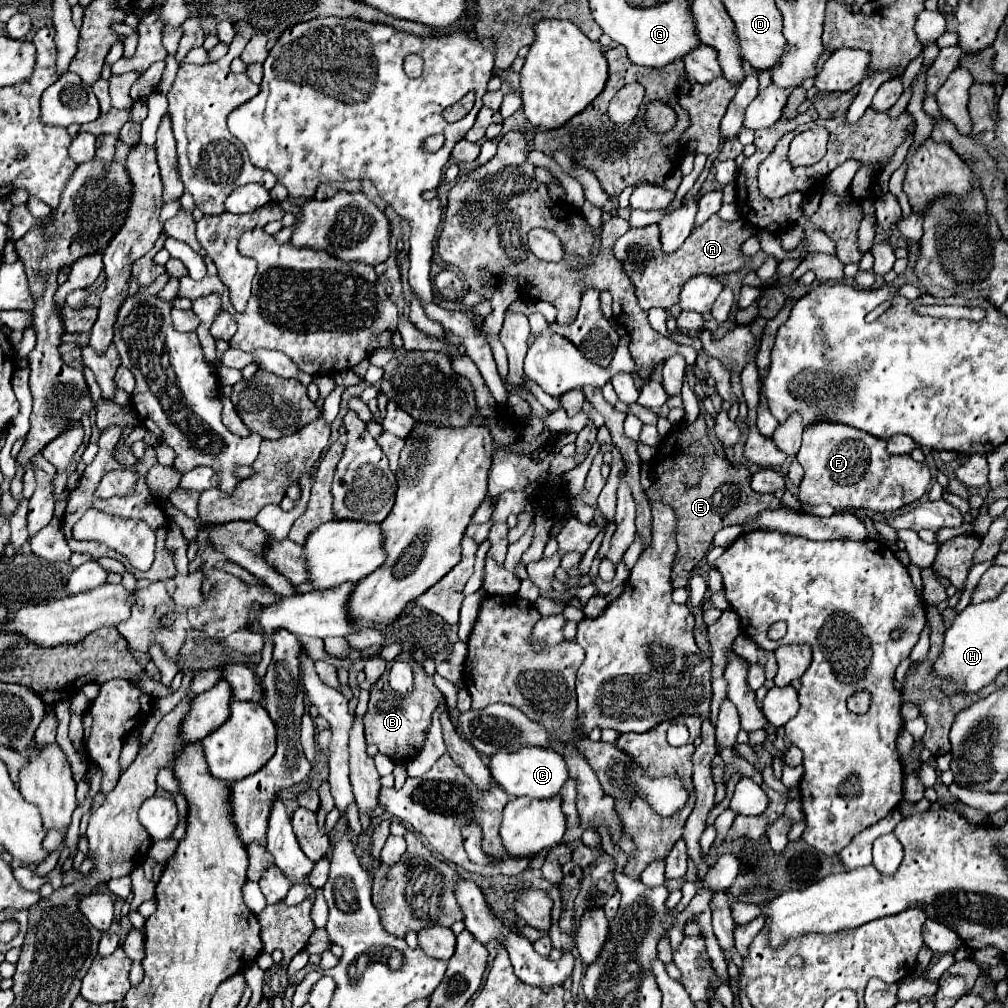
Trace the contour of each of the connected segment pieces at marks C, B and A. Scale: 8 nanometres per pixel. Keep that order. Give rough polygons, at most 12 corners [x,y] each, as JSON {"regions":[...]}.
{"regions":[[[535,746],[491,756],[509,796],[559,796],[569,780],[561,754]],[[411,654],[415,686],[397,694],[385,674],[363,716],[367,744],[409,764],[425,744],[441,692]],[[713,214],[673,254],[657,224],[631,228],[613,254],[643,310],[671,308],[697,274],[737,272],[751,258],[742,218]]]}

